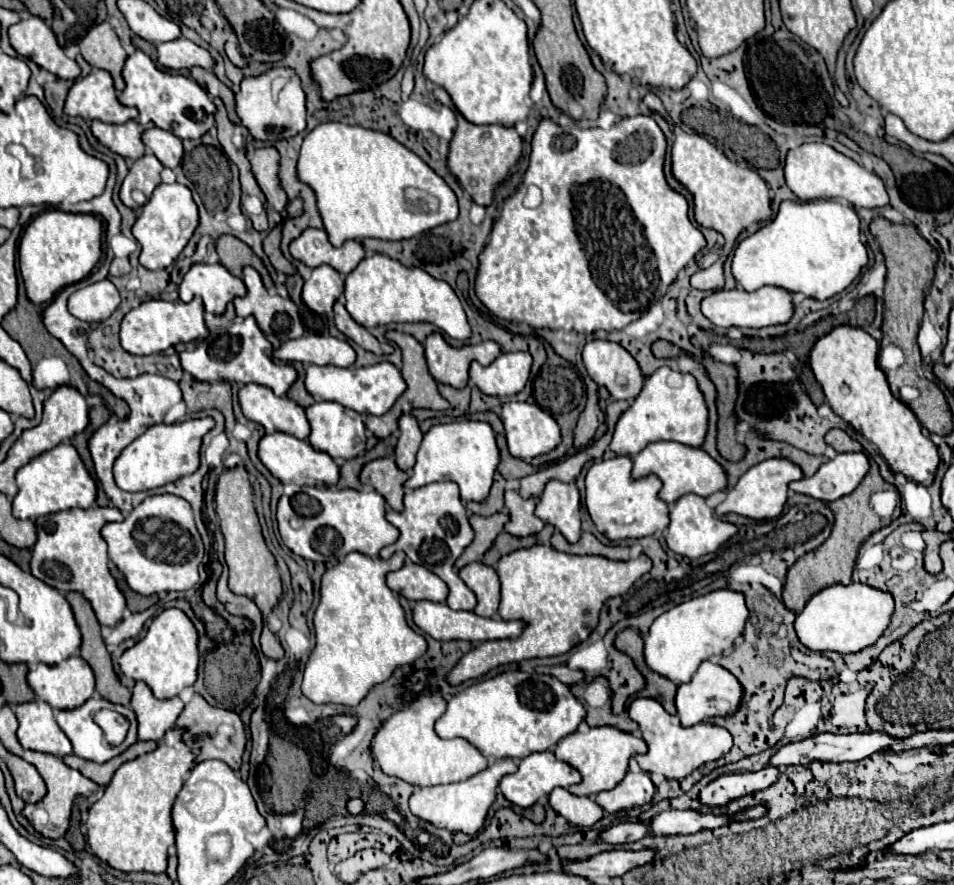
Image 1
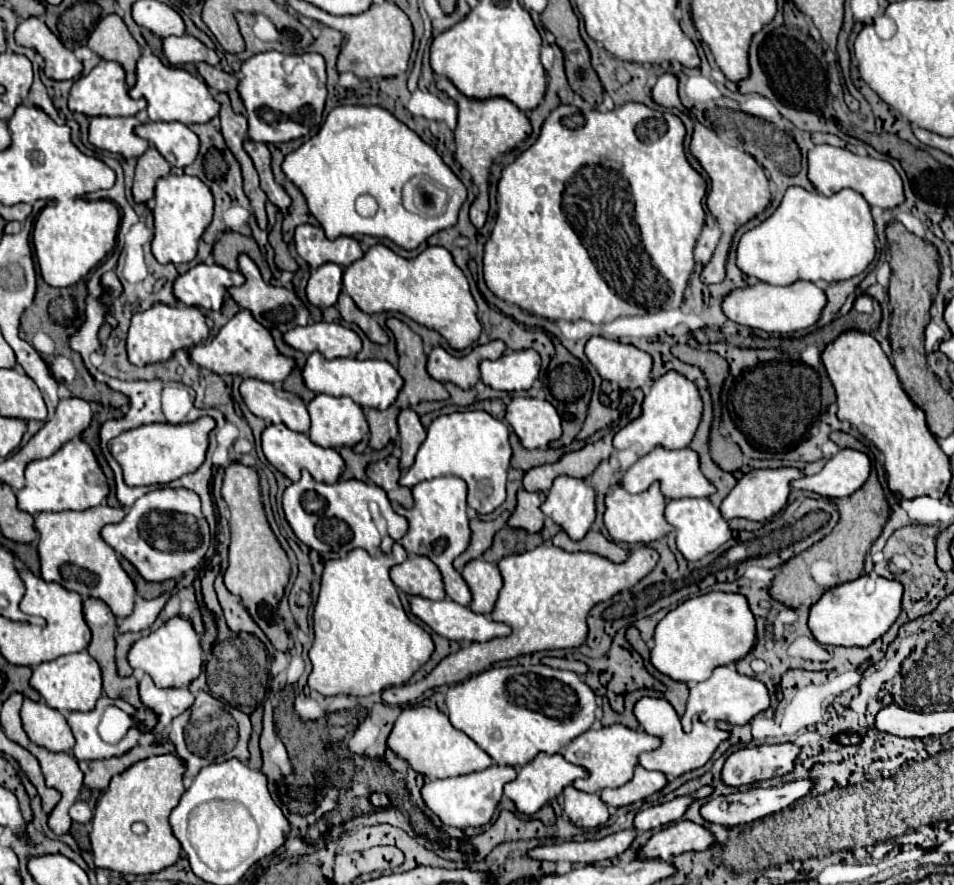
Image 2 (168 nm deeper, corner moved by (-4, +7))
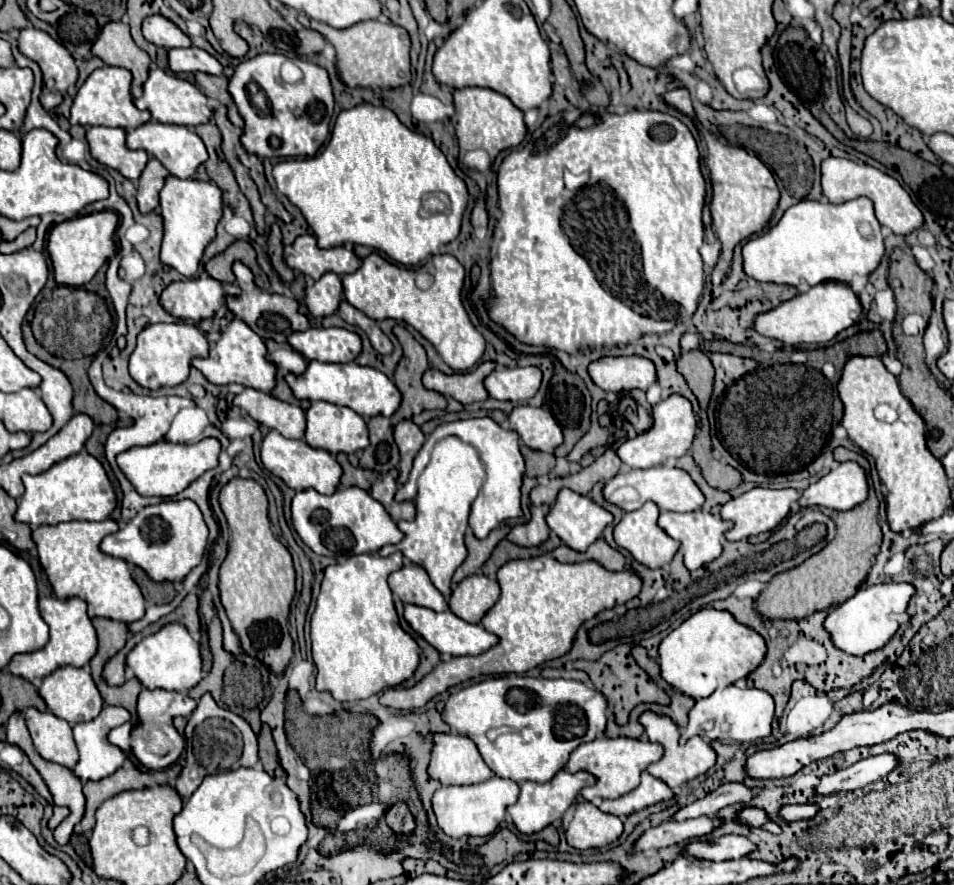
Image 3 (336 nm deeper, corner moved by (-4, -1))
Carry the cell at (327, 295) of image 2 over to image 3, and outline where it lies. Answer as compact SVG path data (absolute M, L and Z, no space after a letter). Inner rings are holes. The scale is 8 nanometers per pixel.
M328 272L306 290L306 306L314 316L330 316L338 310L342 300L342 280L338 274Z

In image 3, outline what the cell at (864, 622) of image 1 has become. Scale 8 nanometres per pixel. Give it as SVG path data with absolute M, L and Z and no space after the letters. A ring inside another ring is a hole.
M876 584L876 586L866 586L860 588L852 598L846 602L834 606L826 620L824 620L824 630L830 634L832 644L852 656L864 656L868 652L884 648L890 638L896 634L900 622L898 616L906 612L908 600L914 594L912 584Z

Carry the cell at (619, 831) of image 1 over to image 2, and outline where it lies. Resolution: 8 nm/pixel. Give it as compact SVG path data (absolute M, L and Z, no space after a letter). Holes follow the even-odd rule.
M702 786L702 788L696 790L692 796L678 796L678 798L674 798L672 802L646 808L646 810L642 810L640 814L636 814L634 826L644 832L644 830L660 828L660 826L664 826L664 824L672 824L672 822L676 822L678 818L684 816L684 812L690 808L692 802L702 800L702 798L708 798L708 796L712 796L712 794L714 794L714 788L712 788L712 786Z

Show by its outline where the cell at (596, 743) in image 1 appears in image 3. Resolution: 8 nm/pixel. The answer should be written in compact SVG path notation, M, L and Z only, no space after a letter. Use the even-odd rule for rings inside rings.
M596 738L592 742L580 744L568 760L568 772L578 772L586 770L596 778L596 784L590 788L584 788L580 794L584 800L594 800L594 798L620 798L634 790L640 784L640 772L646 770L648 764L658 762L662 758L662 746L652 744L648 740L634 740L634 738Z

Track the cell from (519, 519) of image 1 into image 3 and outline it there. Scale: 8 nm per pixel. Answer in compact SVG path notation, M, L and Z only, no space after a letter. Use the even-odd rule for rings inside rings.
M542 504L542 506L530 506L530 522L524 524L516 524L510 532L508 532L508 540L520 546L538 546L548 538L548 526L544 516L548 514L550 506Z

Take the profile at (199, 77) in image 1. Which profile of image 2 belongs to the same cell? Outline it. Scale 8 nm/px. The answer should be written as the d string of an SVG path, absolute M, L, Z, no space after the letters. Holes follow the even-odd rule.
M204 62L198 64L198 72L200 72L200 76L204 78L204 82L206 82L210 88L214 88L214 90L218 90L218 92L226 92L226 94L230 96L234 112L246 114L244 104L242 104L242 98L240 98L240 94L238 94L238 90L236 90L238 78L236 78L234 74L228 74L228 72L224 72L222 68L210 66L210 64L204 64Z

